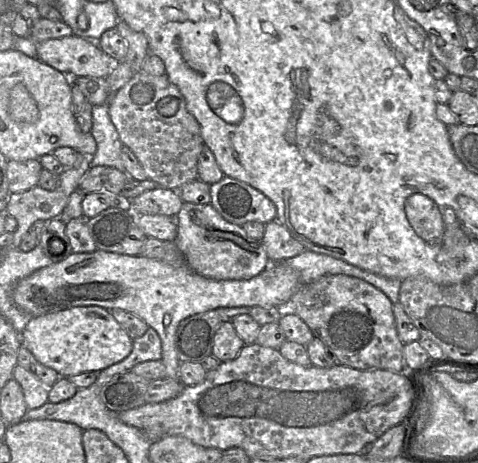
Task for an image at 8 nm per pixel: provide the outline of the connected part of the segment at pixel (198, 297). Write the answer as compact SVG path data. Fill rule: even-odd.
M96 250L92 253L72 253L65 260L39 269L20 280L13 291L15 305L31 317L58 312L73 307L99 306L107 310L122 309L128 311L153 328L160 337L162 362L166 369L166 378L179 380L180 361L176 350L176 333L179 324L186 318L215 310L234 307L277 307L292 298L301 287L297 270L287 262L271 263L259 275L247 280L213 280L193 271L189 266L175 267L161 260L129 256Z

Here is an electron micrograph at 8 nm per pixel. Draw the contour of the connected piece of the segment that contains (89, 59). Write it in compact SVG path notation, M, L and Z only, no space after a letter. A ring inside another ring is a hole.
M77 35L37 43L38 59L69 77L107 77L115 60L97 43Z

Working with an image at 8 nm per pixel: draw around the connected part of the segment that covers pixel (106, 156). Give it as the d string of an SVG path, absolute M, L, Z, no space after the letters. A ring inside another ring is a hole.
M108 98L104 104L93 106L92 114L91 134L95 138L97 149L90 160L90 165L92 167L110 166L126 172L121 157L123 143L110 119Z

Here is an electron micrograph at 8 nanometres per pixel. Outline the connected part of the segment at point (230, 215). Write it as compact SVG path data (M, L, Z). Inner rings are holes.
M224 175L223 178L210 185L211 204L228 222L242 226L251 221L267 224L276 220L274 203L262 192L246 182Z

